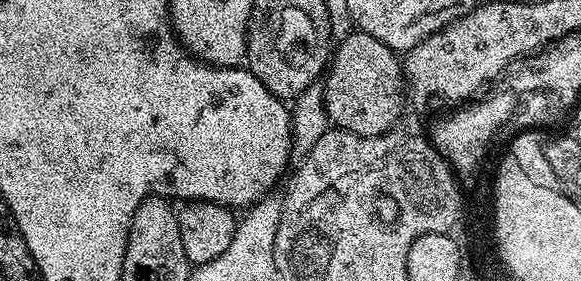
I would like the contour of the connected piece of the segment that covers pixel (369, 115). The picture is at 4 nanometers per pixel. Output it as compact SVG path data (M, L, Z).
M357 30L336 43L324 79L325 107L330 123L355 136L374 138L386 134L402 121L404 112L404 72L398 51L383 40Z

